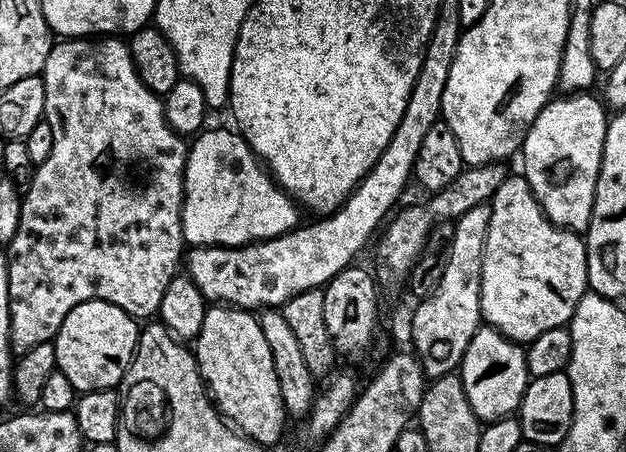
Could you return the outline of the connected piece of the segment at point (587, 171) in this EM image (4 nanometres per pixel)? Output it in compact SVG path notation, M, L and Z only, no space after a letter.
M586 91L549 100L531 123L519 150L519 157L525 160L523 175L547 219L578 235L589 227L605 146L607 109L602 98L593 95Z

